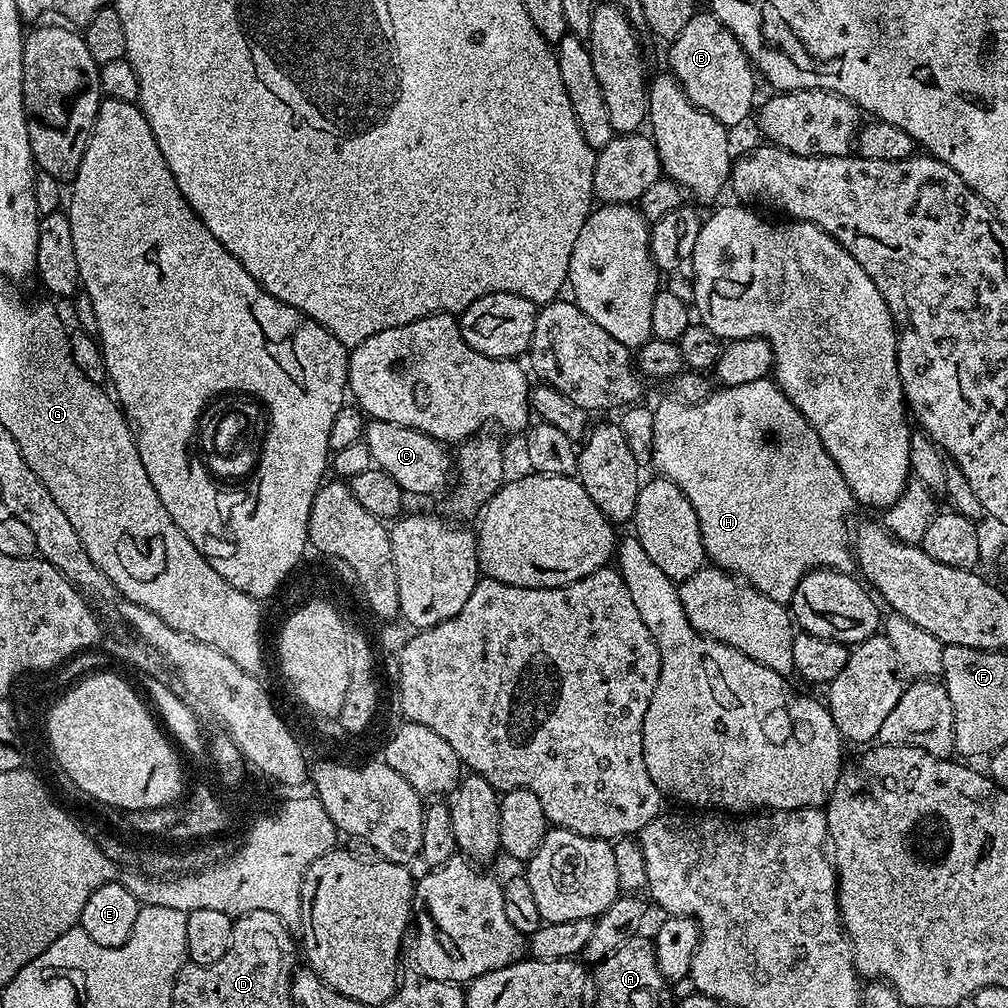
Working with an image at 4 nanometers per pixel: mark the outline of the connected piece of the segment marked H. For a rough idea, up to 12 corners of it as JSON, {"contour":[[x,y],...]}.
{"contour":[[775,379],[651,409],[705,557],[788,606],[852,491]]}

